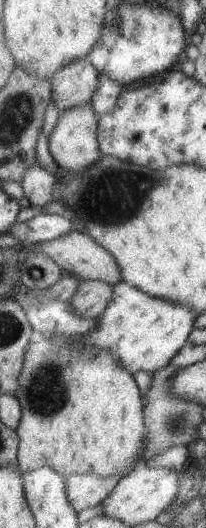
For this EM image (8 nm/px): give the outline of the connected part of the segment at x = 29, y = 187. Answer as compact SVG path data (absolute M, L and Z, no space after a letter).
M37 162L28 170L21 184L30 204L42 206L42 210L44 210L46 205L52 203L55 198L54 187L57 181L57 174L52 175L50 172L46 172Z

